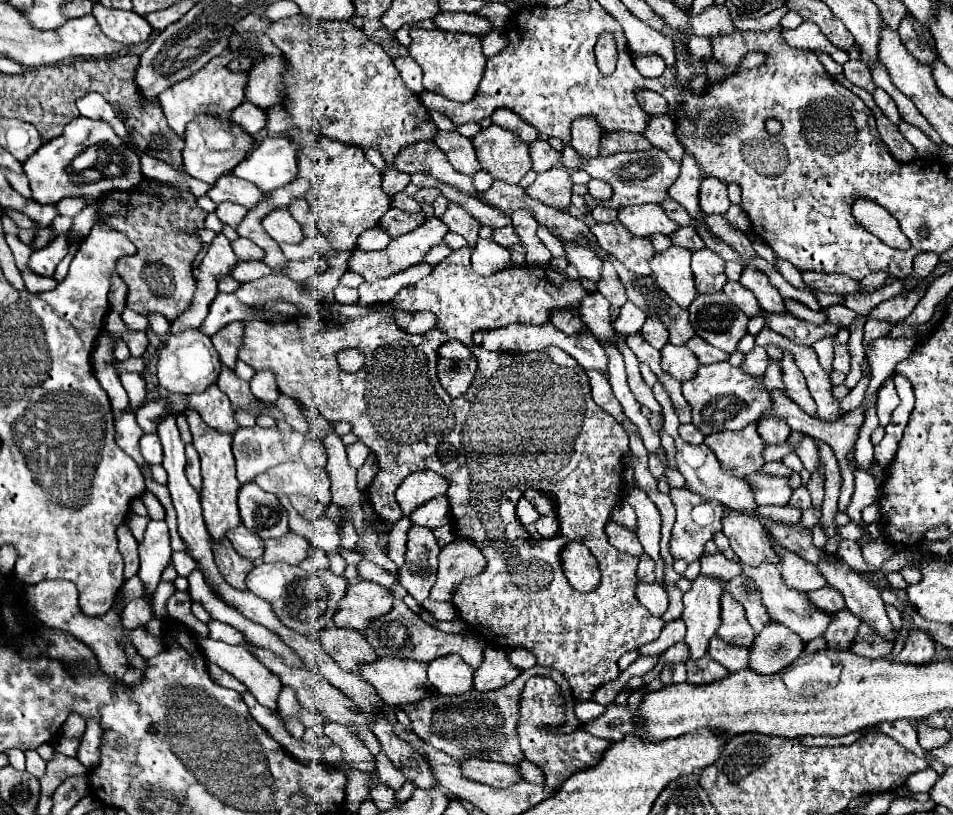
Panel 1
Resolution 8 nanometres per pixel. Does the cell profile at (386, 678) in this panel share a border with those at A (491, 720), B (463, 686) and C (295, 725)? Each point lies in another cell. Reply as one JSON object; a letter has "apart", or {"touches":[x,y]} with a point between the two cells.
{"A":{"touches":[418,701]},"B":{"touches":[429,680]},"C":"apart"}

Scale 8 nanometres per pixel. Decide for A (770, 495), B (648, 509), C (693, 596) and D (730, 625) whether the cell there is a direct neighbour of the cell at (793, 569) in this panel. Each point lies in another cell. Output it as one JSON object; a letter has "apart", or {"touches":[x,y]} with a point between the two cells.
{"A":"apart","B":"apart","C":"apart","D":"apart"}

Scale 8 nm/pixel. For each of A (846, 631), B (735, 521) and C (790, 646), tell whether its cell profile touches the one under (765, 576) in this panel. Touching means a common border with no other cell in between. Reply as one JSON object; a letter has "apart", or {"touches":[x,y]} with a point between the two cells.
{"A":{"touches":[828,625]},"B":{"touches":[760,565]},"C":{"touches":[790,629]}}

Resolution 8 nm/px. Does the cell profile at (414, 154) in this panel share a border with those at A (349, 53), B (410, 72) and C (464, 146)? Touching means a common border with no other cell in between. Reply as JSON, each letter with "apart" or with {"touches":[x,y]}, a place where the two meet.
{"A":{"touches":[408,145]},"B":"apart","C":{"touches":[449,160]}}

